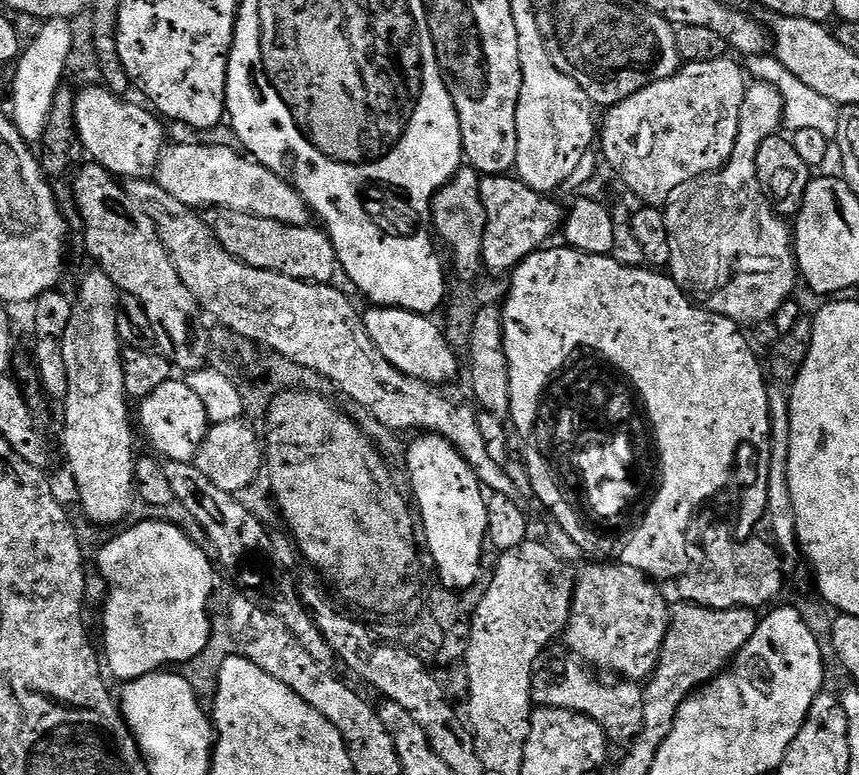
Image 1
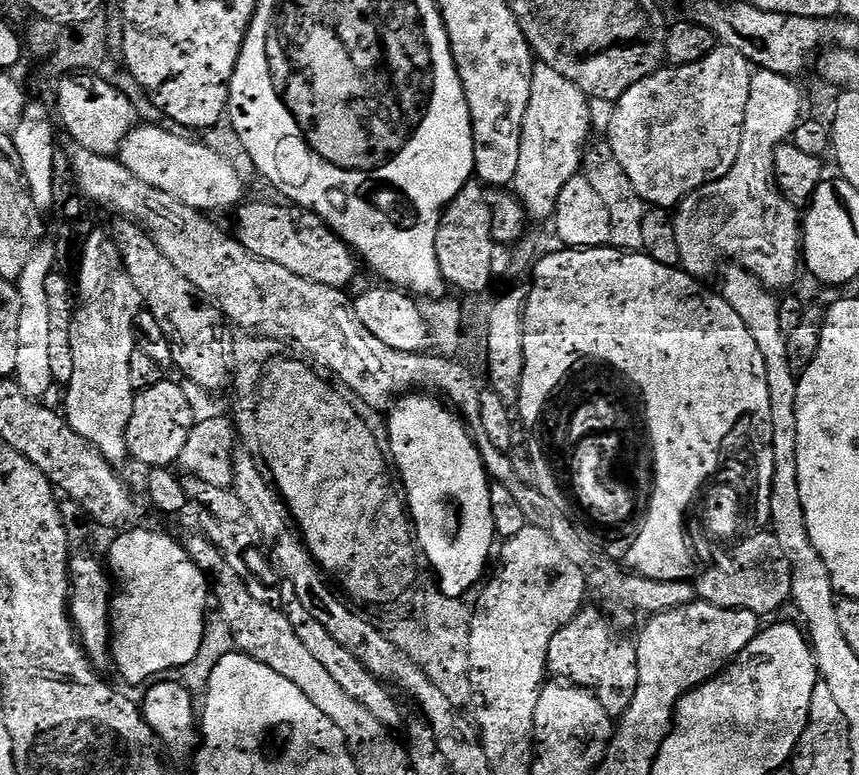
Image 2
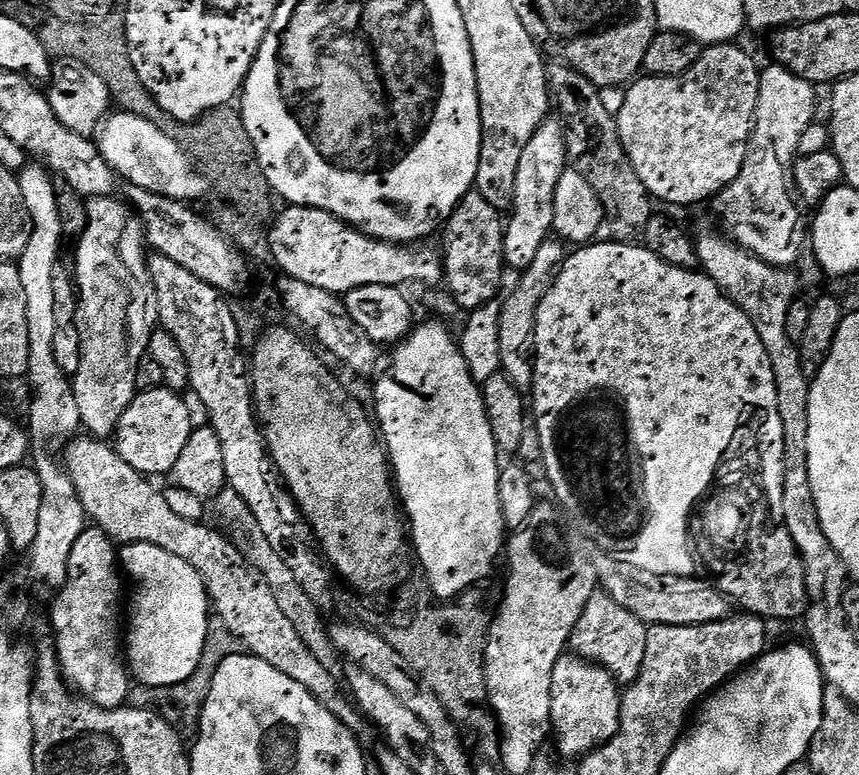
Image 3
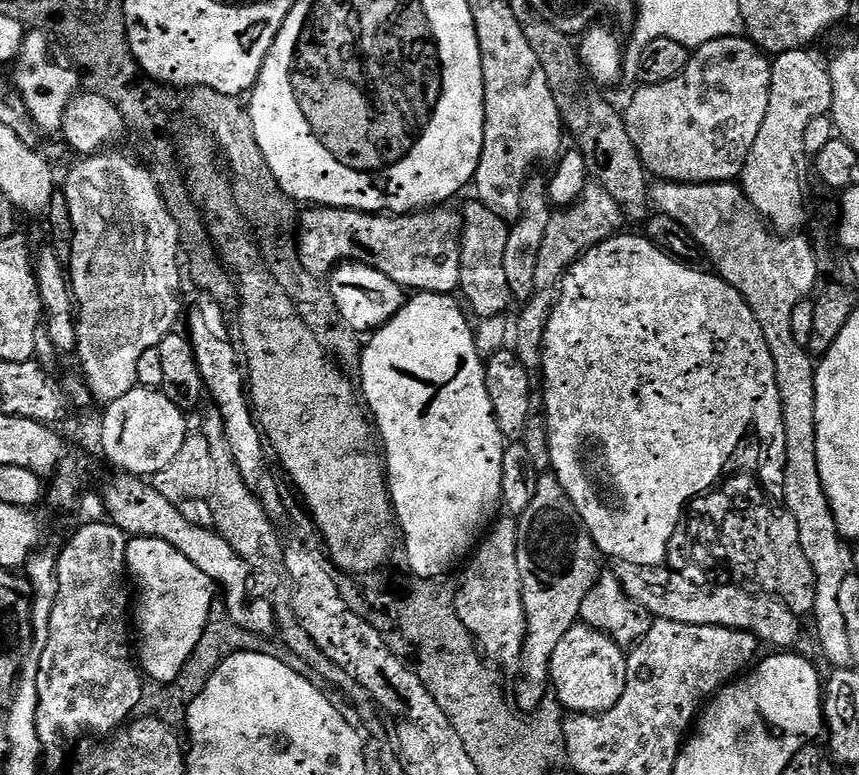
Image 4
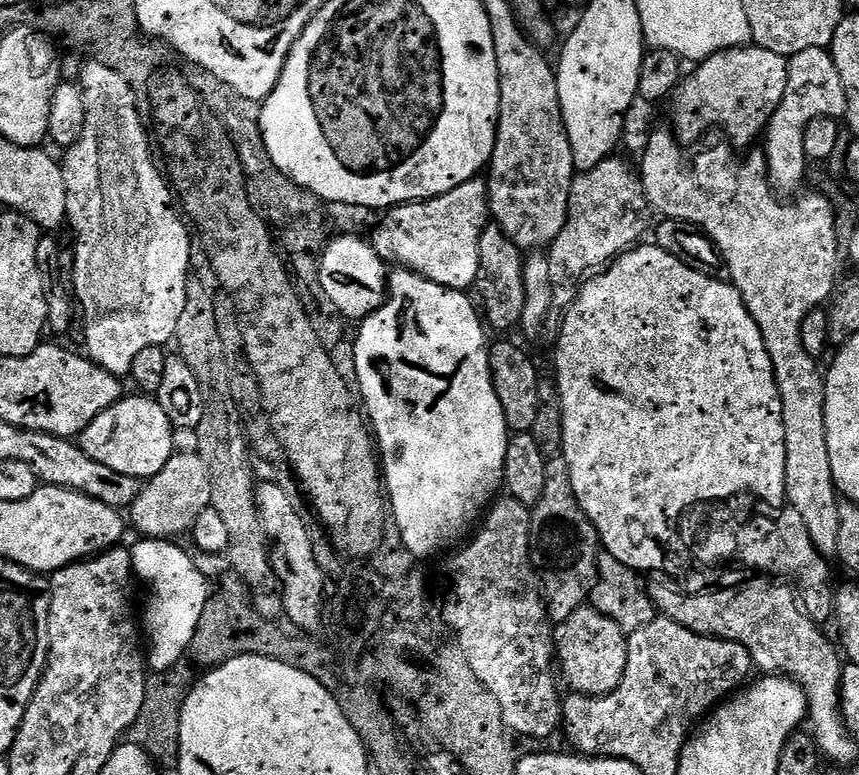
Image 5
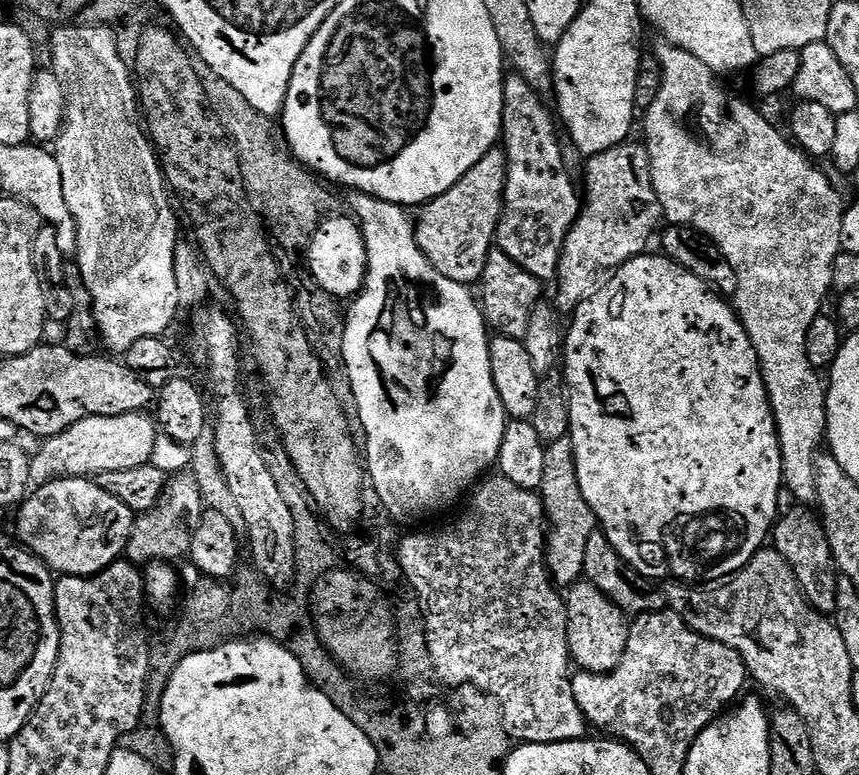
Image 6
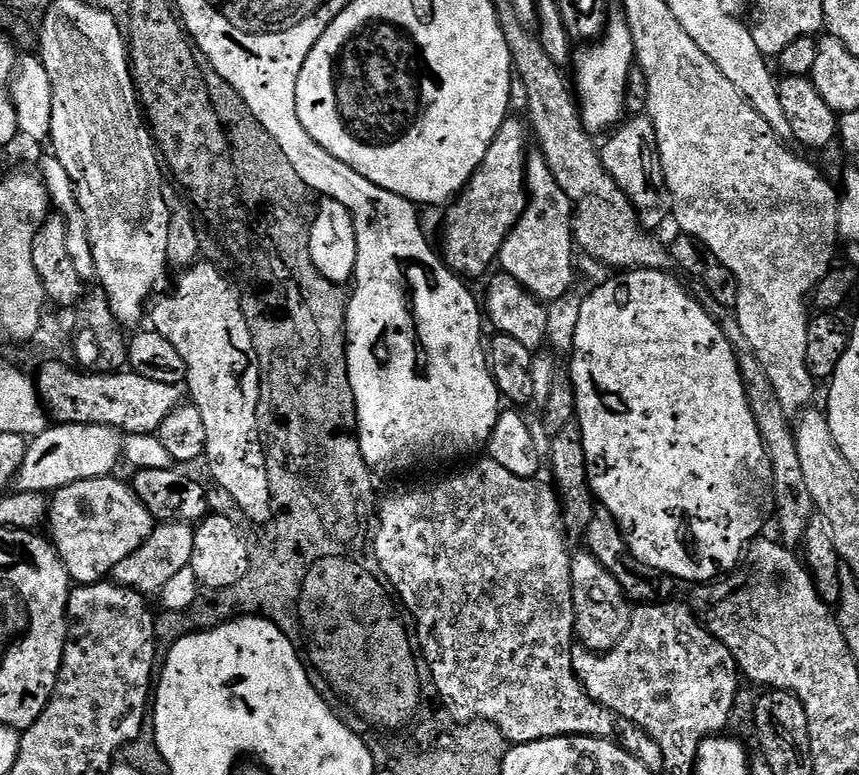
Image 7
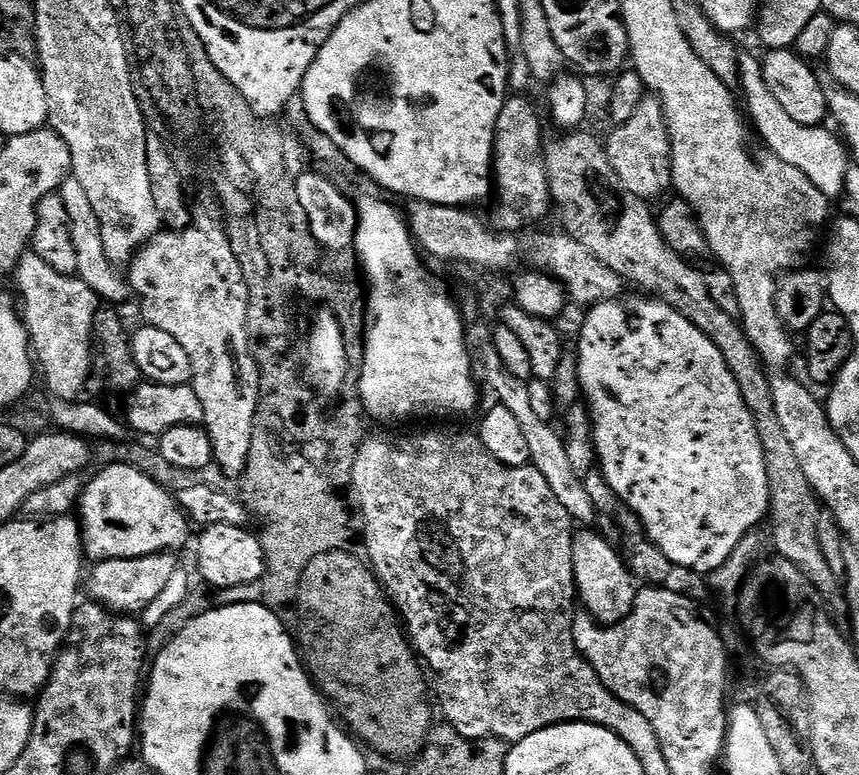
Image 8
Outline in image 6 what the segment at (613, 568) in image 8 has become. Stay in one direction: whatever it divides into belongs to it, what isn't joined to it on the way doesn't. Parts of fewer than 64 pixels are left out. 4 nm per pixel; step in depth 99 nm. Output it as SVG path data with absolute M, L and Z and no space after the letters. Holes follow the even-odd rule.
M587 579L571 585L566 592L568 605L568 654L577 669L586 672L612 672L626 654L629 617Z

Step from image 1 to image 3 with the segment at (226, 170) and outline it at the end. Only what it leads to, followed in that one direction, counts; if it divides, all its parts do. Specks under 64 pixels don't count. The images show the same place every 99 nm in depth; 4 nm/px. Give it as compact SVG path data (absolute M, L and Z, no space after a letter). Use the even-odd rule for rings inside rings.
M121 110L113 111L98 129L98 143L102 158L106 158L106 162L121 181L129 180L127 183L131 187L150 190L159 196L181 202L196 202L192 200L200 200L210 192L207 177L196 167L188 152L173 138L168 138L158 126L154 126L154 122L146 122L146 118L138 118Z

